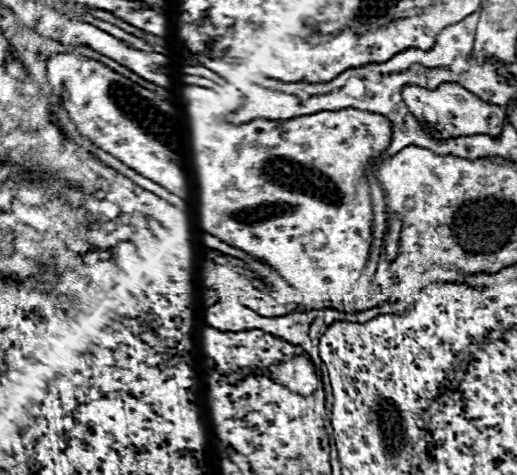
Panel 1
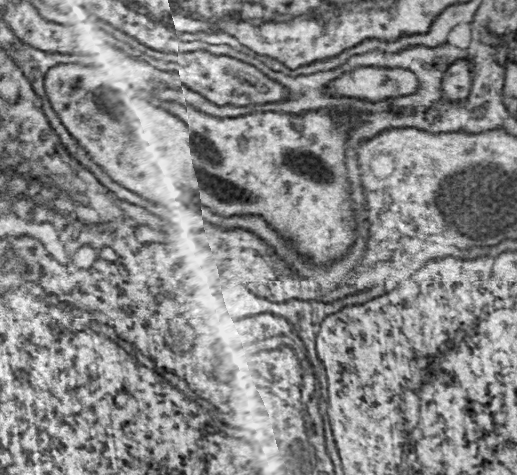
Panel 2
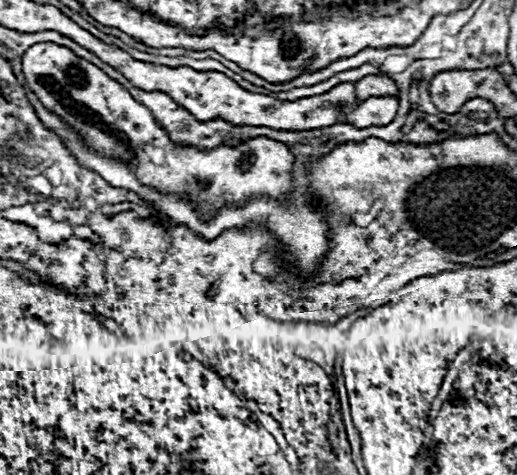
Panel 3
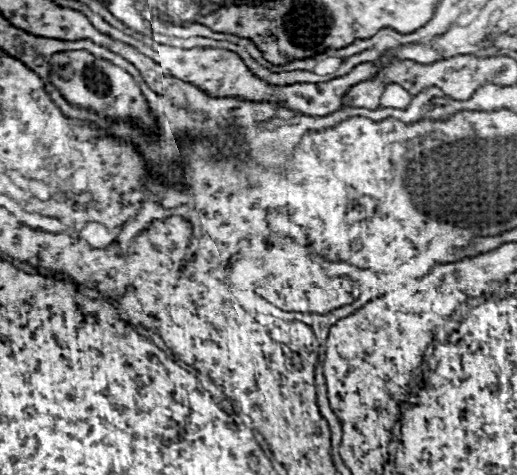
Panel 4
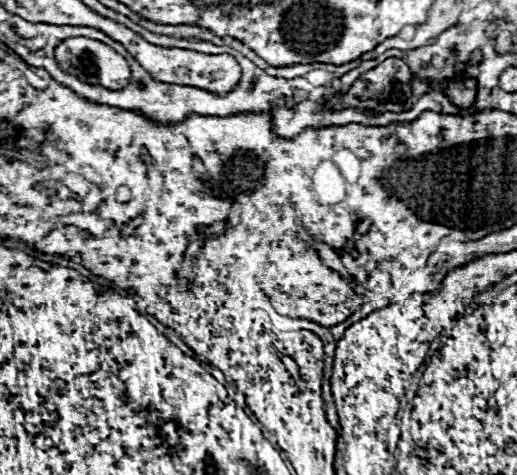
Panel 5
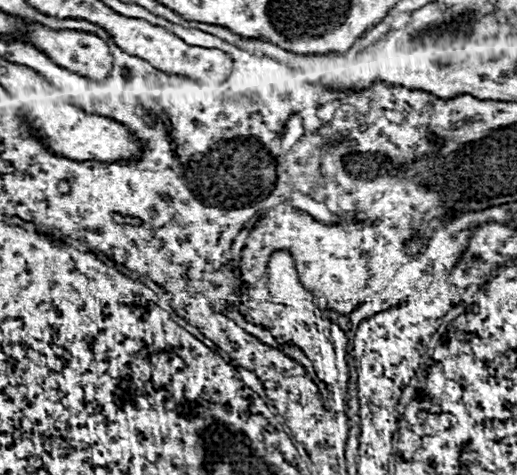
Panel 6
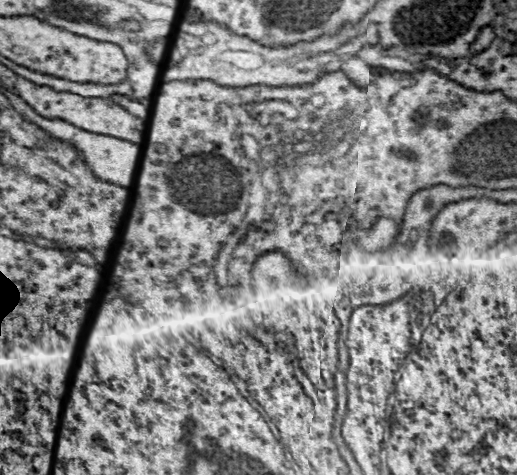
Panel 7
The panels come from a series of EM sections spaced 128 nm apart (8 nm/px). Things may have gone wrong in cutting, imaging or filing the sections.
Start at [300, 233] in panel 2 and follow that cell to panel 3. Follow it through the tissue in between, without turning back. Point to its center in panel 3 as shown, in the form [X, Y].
[100, 106]

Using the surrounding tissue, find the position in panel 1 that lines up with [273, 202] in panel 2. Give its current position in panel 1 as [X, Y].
[264, 216]

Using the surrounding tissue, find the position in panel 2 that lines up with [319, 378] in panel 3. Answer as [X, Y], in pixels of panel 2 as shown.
[294, 362]

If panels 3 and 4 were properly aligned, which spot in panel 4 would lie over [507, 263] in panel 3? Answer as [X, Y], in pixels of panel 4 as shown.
[503, 255]

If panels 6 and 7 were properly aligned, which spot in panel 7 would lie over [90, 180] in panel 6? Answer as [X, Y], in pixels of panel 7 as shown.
[91, 198]

